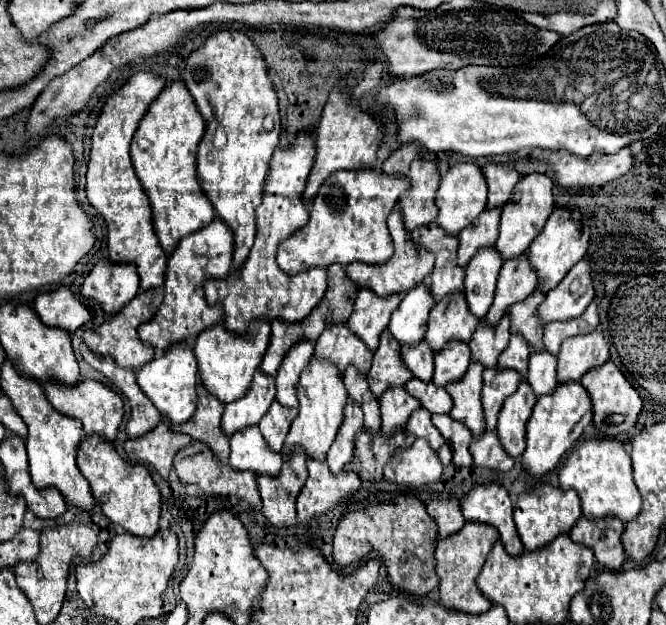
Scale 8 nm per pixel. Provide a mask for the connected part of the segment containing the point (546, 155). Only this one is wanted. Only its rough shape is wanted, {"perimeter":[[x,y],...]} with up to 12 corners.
{"perimeter":[[630,148],[580,158],[568,150],[534,150],[562,188],[606,184],[634,162]]}

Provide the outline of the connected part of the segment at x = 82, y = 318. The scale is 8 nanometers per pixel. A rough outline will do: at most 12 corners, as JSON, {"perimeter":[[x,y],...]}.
{"perimeter":[[68,286],[38,294],[46,326],[78,330],[92,318]]}

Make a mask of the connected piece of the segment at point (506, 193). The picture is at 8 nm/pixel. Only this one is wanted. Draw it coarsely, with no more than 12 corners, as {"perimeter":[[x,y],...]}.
{"perimeter":[[486,164],[488,208],[500,208],[520,180],[516,168]]}

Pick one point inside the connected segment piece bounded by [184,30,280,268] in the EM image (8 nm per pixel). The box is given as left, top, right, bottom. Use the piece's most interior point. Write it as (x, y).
(227, 75)

